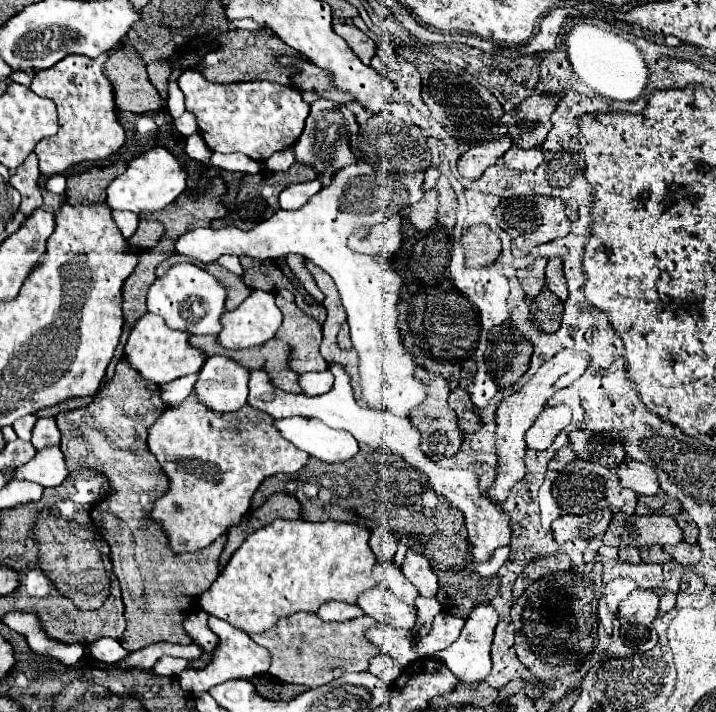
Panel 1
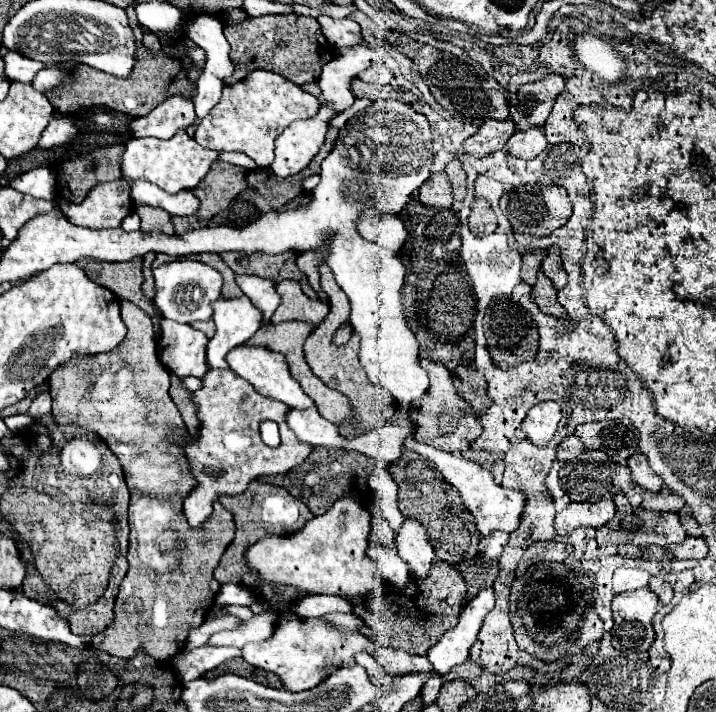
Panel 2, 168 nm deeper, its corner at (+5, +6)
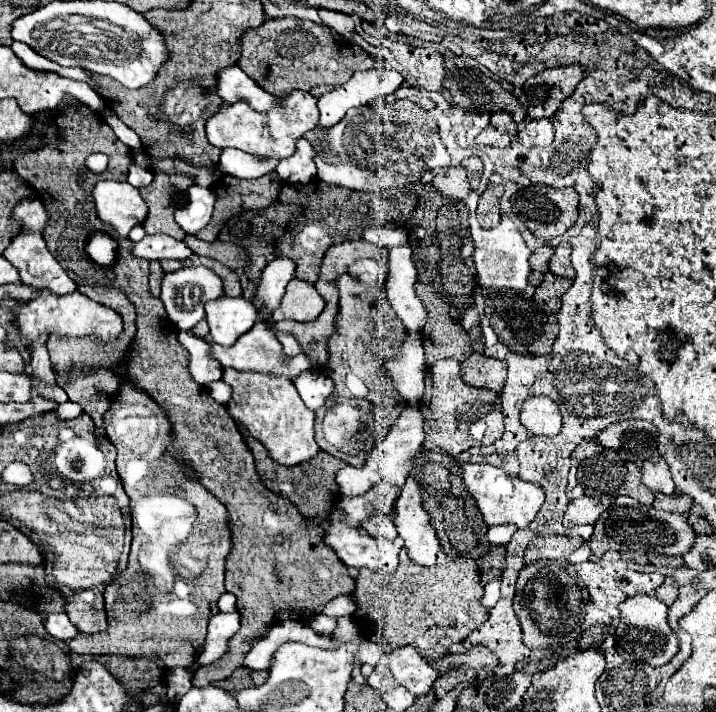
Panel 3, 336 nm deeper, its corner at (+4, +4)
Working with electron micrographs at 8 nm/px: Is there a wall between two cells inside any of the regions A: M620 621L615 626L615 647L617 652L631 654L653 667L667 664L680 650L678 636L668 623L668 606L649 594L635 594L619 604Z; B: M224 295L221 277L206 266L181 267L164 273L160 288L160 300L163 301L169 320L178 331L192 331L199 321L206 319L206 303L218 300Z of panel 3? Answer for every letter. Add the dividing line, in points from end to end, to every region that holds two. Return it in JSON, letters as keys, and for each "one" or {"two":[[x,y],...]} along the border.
{"A":"one","B":"one"}

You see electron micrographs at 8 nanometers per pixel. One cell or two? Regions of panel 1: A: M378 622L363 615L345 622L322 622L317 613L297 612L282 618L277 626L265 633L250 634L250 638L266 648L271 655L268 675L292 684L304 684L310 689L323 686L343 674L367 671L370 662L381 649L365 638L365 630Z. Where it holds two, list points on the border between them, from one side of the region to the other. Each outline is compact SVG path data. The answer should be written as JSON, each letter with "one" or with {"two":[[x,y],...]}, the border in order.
{"A":"one"}

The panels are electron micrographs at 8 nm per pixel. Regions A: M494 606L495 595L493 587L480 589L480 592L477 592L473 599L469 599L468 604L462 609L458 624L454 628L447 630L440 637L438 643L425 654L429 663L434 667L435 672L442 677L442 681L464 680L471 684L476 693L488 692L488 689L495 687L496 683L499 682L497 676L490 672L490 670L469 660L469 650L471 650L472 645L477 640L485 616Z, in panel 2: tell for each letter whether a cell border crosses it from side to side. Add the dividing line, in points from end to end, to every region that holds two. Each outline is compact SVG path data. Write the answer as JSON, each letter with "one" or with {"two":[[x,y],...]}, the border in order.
{"A":{"two":[[468,660],[466,659],[452,667],[441,676]]}}

